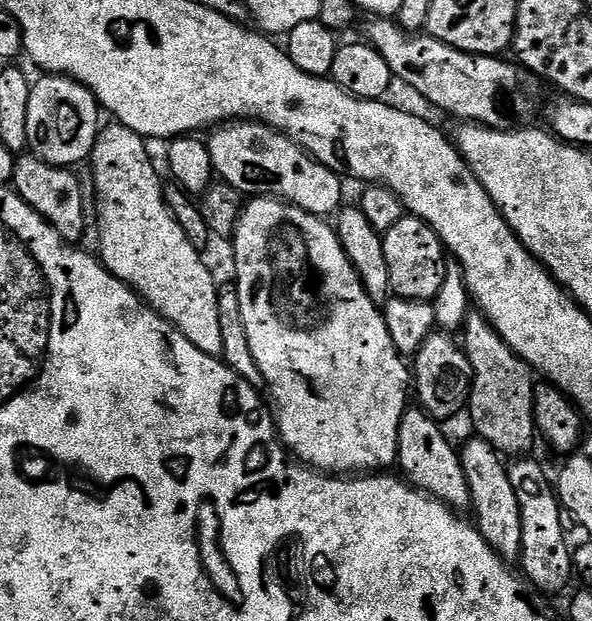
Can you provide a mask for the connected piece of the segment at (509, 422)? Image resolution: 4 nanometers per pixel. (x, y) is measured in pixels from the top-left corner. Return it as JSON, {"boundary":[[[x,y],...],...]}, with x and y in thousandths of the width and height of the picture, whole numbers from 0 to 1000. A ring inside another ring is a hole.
{"boundary":[[[809,502],[792,504],[780,527],[780,562],[791,576],[791,585],[797,594],[794,610],[794,626],[791,630],[791,652],[787,668],[797,678],[802,704],[821,709],[834,723],[845,726],[846,733],[885,734],[892,723],[904,712],[909,712],[904,670],[900,667],[902,631],[902,597],[897,589],[890,589],[885,581],[855,554],[855,548],[841,533],[834,530],[823,512]]]}

